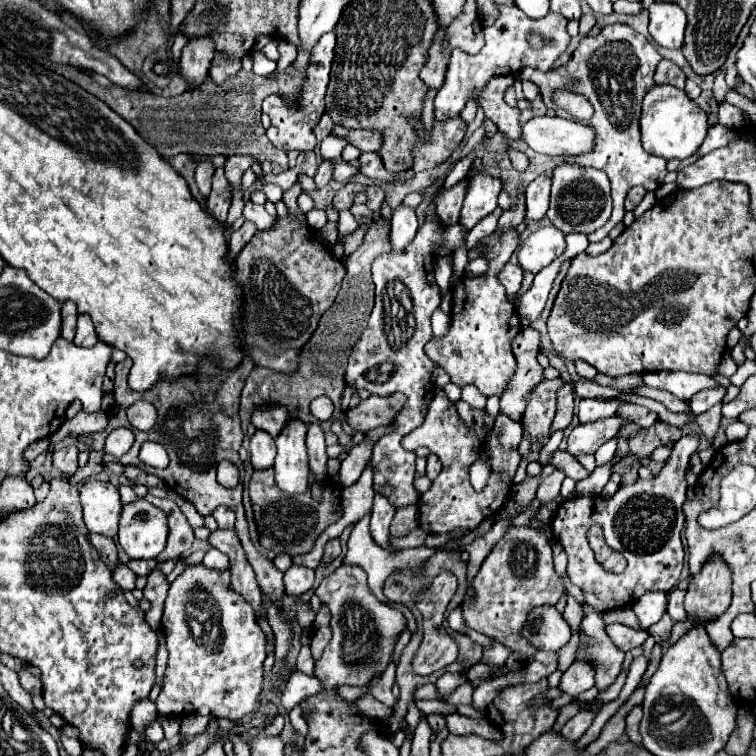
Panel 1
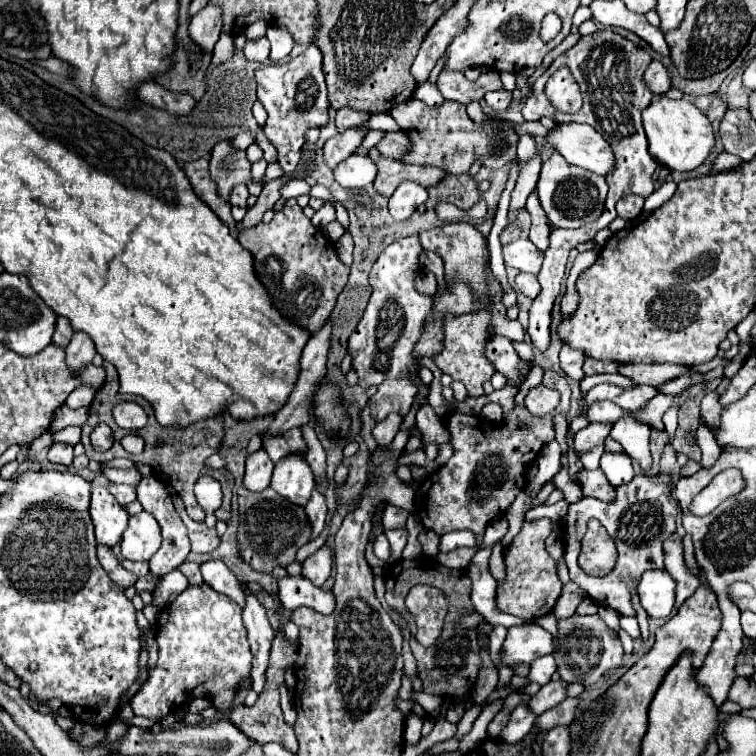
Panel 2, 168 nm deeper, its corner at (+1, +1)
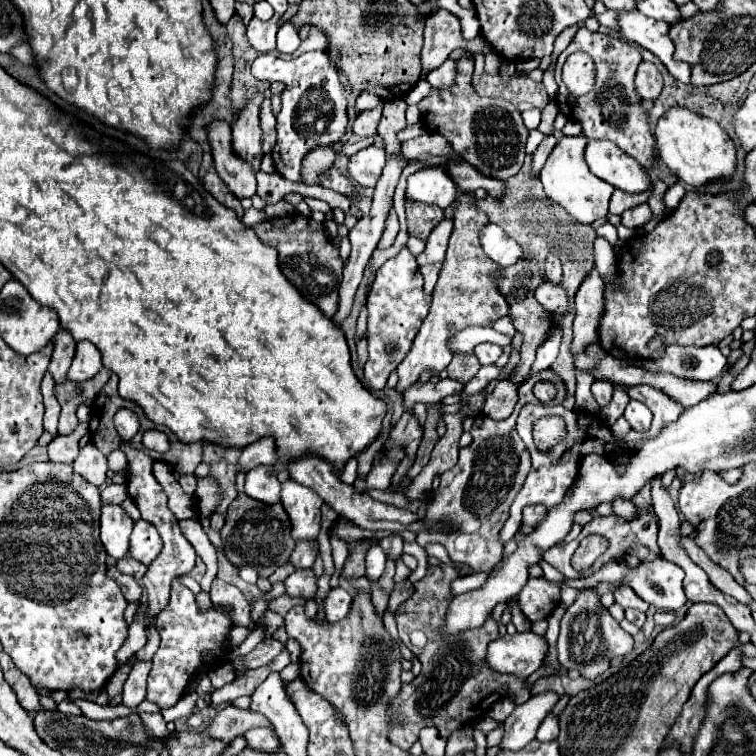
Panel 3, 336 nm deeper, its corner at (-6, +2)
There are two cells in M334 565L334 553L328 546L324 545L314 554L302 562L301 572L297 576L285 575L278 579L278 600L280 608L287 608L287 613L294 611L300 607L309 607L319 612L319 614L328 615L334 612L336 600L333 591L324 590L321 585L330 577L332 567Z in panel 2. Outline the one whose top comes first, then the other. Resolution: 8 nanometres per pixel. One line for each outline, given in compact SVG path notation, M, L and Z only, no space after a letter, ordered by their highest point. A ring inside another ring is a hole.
M324 545L302 562L301 572L299 575L307 577L307 580L310 580L314 586L321 587L323 582L330 577L333 565L333 550Z
M285 575L278 579L278 600L280 608L287 608L287 613L300 607L309 607L328 615L334 612L336 600L333 591L324 590L322 587L314 586L307 577Z

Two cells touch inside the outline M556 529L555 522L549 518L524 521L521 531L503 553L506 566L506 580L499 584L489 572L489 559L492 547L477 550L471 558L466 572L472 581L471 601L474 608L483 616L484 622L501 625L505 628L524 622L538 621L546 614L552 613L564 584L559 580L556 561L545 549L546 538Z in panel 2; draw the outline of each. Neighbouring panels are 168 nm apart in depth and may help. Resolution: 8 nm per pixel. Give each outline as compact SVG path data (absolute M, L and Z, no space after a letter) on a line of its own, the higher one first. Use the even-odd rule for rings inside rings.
M549 518L524 521L521 531L503 553L506 580L496 590L497 607L506 614L522 618L524 622L538 621L552 613L564 584L559 580L556 561L545 549L546 538L556 529Z
M492 547L477 550L477 553L471 558L466 572L472 581L471 601L474 608L483 616L484 622L493 624L493 626L501 625L505 628L520 625L524 620L515 617L512 614L506 614L497 607L496 590L499 585L491 573L489 572L489 559L492 554Z

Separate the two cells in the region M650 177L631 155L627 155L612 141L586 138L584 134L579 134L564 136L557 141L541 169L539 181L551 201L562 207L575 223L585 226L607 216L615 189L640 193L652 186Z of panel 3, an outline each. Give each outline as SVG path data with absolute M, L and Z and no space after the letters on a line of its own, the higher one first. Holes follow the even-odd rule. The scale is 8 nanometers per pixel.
M584 134L562 137L552 149L539 175L546 196L582 226L591 225L593 221L607 216L609 201L615 190L610 183L590 172L584 157L586 142Z
M587 138L584 157L590 172L615 189L640 193L652 186L649 173L612 141Z

